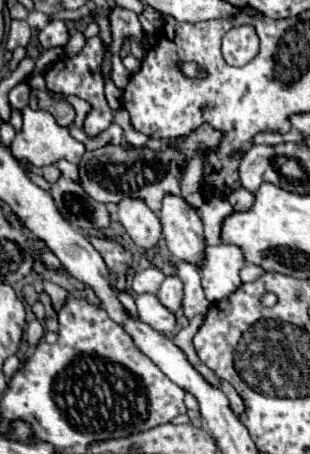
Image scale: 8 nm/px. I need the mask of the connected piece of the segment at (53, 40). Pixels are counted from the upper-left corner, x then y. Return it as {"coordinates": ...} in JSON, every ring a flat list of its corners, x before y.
{"coordinates":[[52,19,52,21,46,25,46,29,40,31,38,39,40,39,40,45,42,45,44,49,64,47,64,45,68,43,68,39,70,39,68,27,66,27,66,23,60,21,60,19]]}

